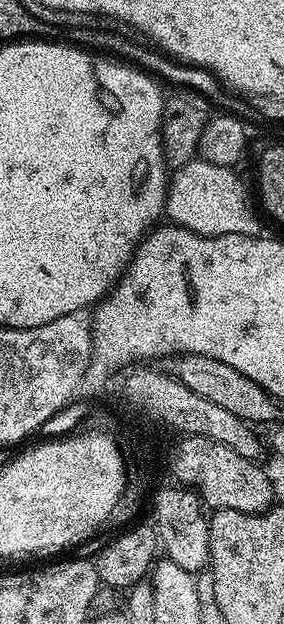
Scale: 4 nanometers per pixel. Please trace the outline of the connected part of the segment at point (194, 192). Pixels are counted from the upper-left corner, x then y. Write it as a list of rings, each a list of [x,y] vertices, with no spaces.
[[[194,159],[179,166],[171,174],[168,197],[164,200],[166,217],[171,224],[180,225],[203,237],[218,235],[257,236],[261,232],[260,221],[244,194],[244,185],[236,178],[237,170],[227,165]]]

